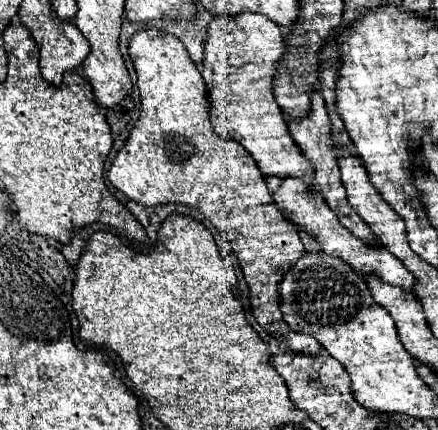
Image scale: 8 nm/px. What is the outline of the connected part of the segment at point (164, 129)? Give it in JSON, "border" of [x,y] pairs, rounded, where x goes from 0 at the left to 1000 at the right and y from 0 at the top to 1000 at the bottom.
{"border":[[[345,63],[295,91],[295,133],[313,170],[322,267],[249,388],[249,421],[295,463],[326,477],[395,467],[454,486],[500,547],[527,565],[573,677],[573,723],[587,751],[669,816],[696,816],[696,826],[737,821],[728,798],[710,793],[710,779],[660,774],[632,705],[646,640],[696,588],[678,528],[628,481],[578,365],[537,323],[509,323],[491,309],[477,272],[473,202],[422,105],[400,81]]]}

